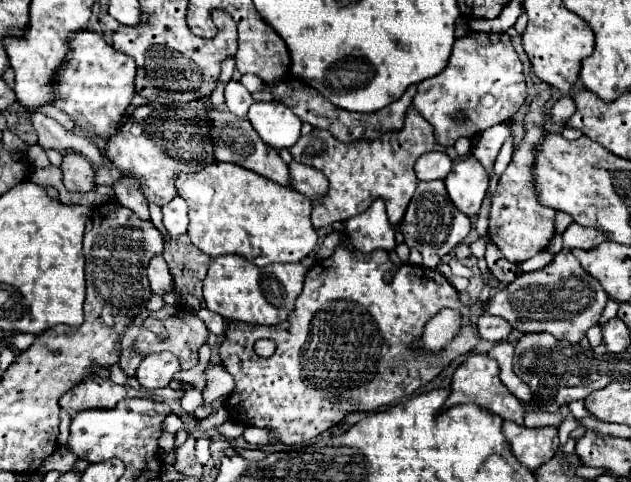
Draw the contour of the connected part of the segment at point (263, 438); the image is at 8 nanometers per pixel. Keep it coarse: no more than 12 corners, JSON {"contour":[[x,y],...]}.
{"contour":[[246,428],[244,440],[250,444],[270,444],[272,432],[266,428]]}

